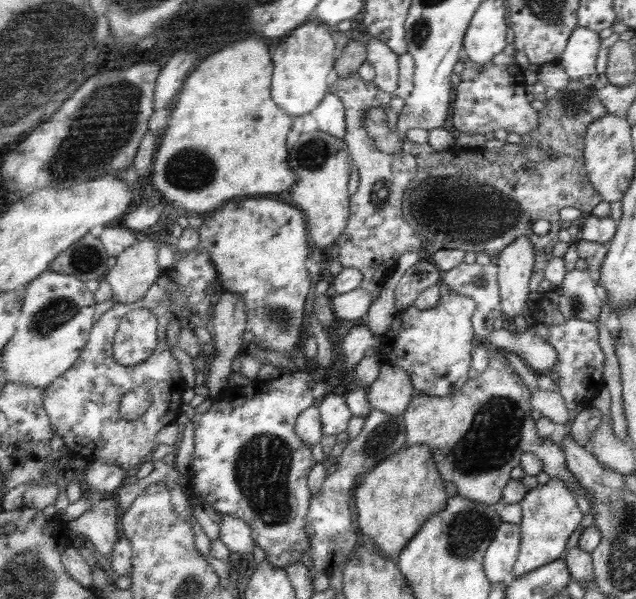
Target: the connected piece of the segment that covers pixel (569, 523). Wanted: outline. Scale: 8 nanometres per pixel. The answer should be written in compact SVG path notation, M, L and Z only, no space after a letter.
M557 479L538 485L528 491L520 502L522 507L521 542L519 554L512 569L513 578L526 575L545 564L564 557L566 543L572 532L580 526L585 515L580 512L576 499L566 486Z

